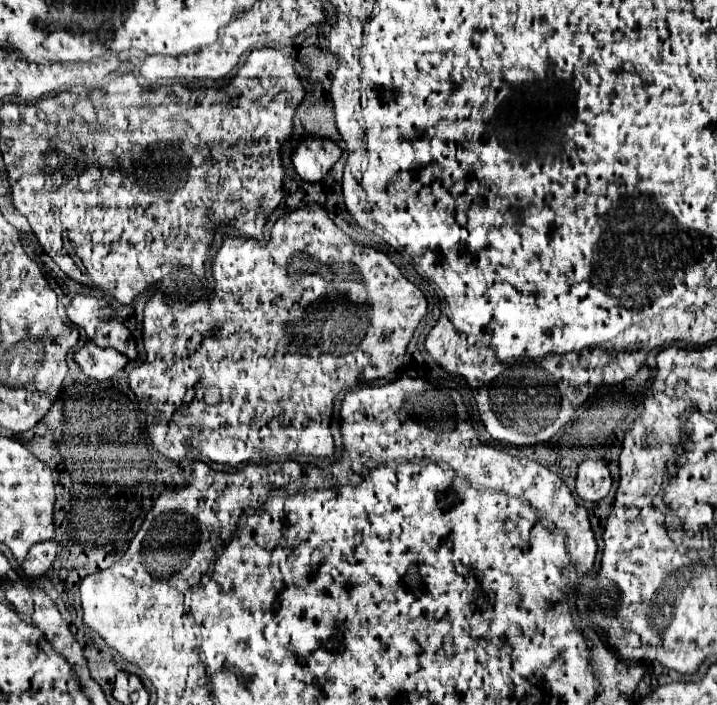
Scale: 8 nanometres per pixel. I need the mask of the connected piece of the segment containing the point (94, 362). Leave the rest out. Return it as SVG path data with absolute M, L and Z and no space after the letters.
M87 341L77 353L75 353L77 365L83 369L83 373L91 379L105 381L113 377L117 371L121 371L127 365L127 357L121 355L115 349L101 349L95 343Z

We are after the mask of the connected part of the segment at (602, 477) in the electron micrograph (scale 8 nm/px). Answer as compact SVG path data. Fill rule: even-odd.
M587 459L579 465L577 469L577 495L583 501L601 501L603 497L607 497L609 489L611 489L611 475L609 469L603 461L595 461L595 459Z

